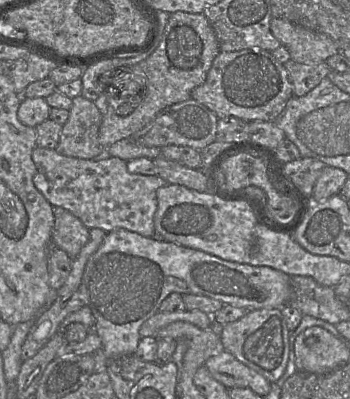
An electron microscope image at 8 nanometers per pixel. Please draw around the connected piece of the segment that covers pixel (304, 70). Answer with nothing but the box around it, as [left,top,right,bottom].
[284,59,331,97]

